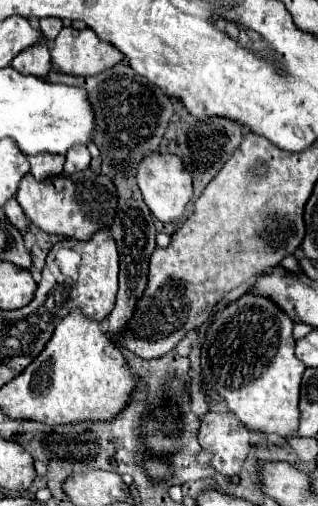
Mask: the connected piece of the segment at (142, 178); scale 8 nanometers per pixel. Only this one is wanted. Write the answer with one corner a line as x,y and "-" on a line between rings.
150,151
146,153
146,159
140,161
138,173
136,173
138,187
144,195
144,203
152,211
152,215
162,221
162,223
176,223
184,211
186,203
192,197
192,177
184,169
182,159
178,155
164,155
160,151

